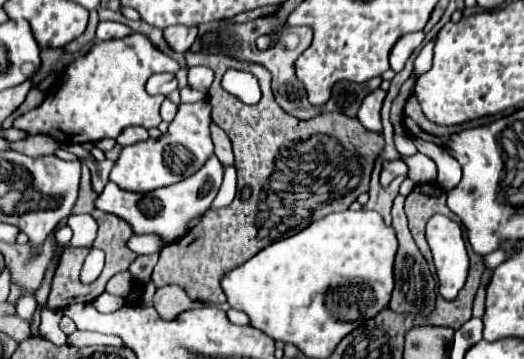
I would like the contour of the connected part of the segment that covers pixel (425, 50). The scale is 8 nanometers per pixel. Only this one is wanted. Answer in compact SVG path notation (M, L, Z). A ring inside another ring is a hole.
M430 41L430 43L426 43L422 49L420 49L420 53L418 53L418 57L414 59L414 77L418 79L424 71L428 71L430 69L430 65L432 65L432 43L434 41Z

